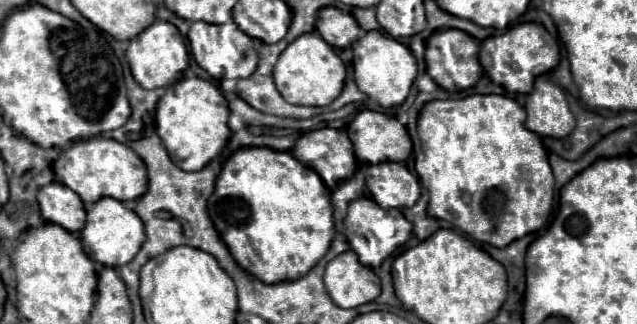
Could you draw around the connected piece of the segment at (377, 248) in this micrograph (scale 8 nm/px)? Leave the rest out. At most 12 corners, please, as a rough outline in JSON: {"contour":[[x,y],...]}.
{"contour":[[372,198],[350,202],[346,238],[378,270],[410,238],[401,210]]}

